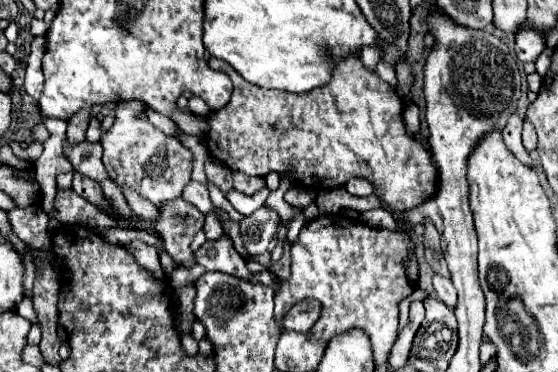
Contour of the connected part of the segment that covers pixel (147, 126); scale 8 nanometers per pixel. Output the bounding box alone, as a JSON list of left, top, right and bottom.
[100,116,194,206]

